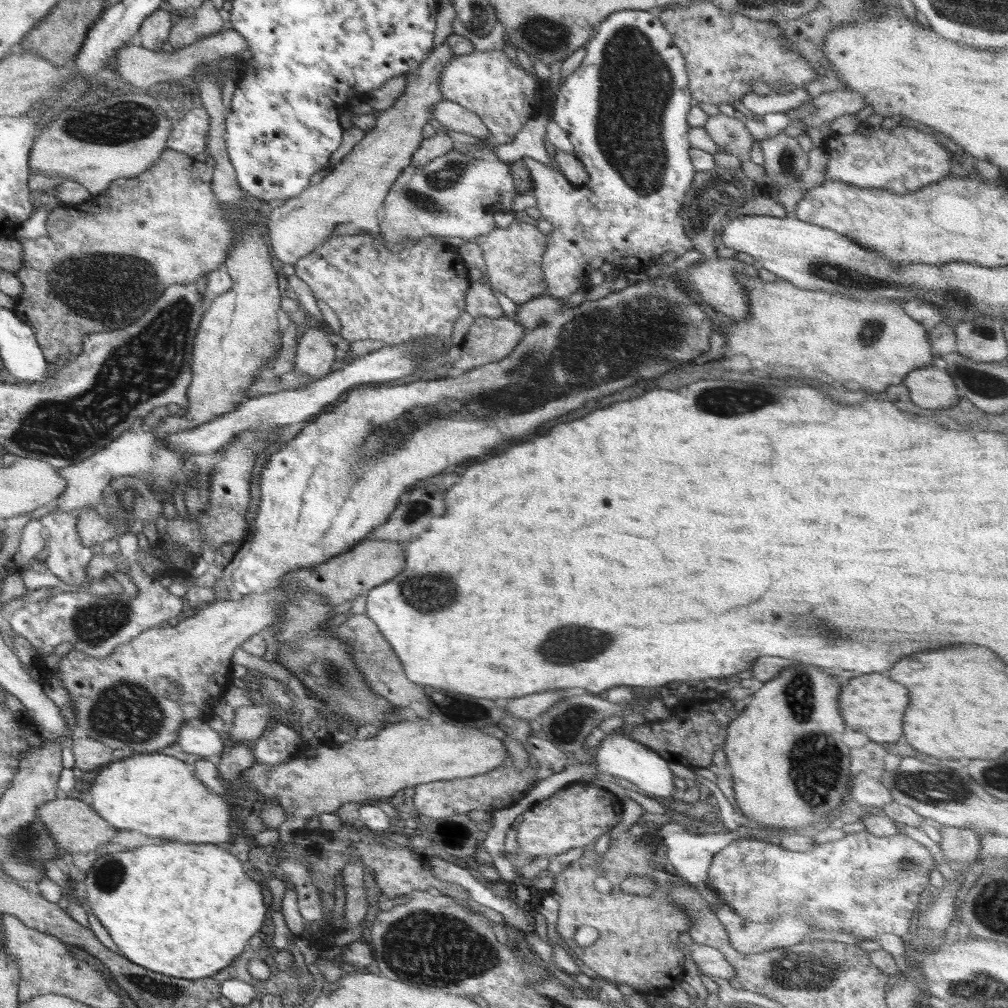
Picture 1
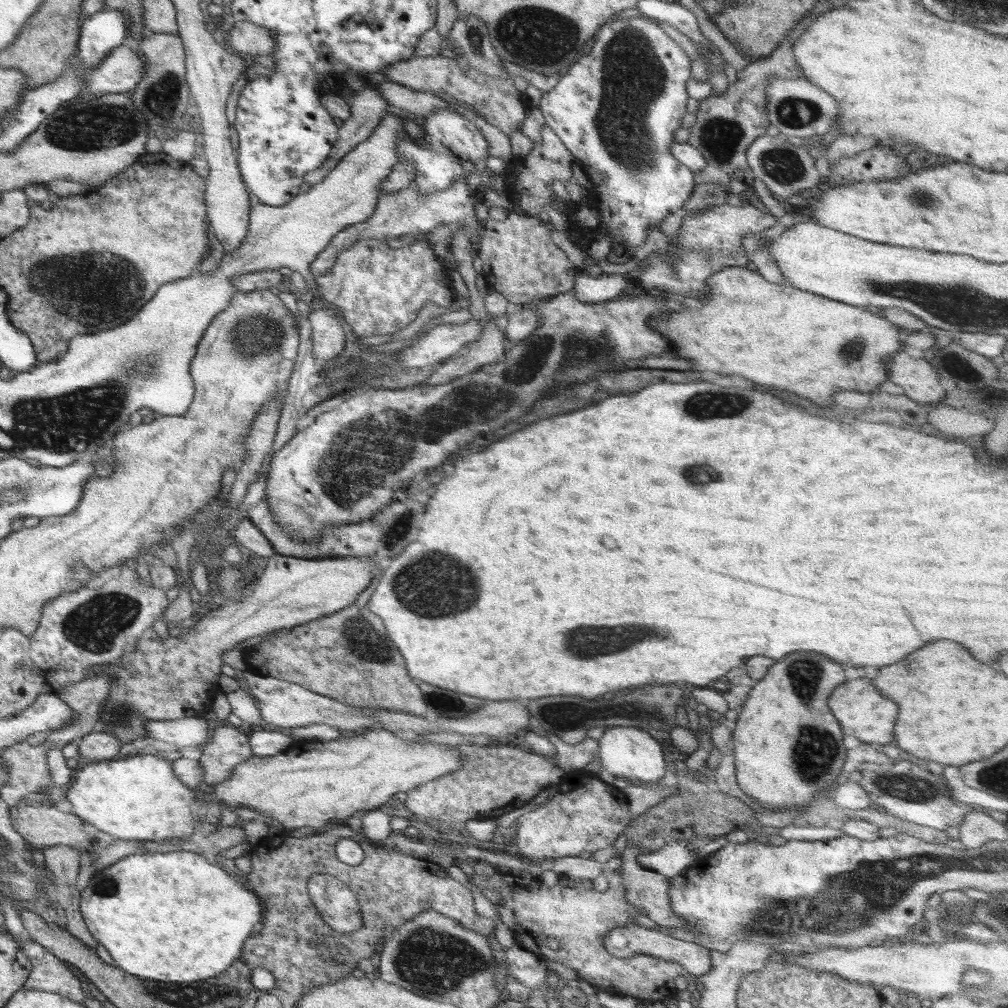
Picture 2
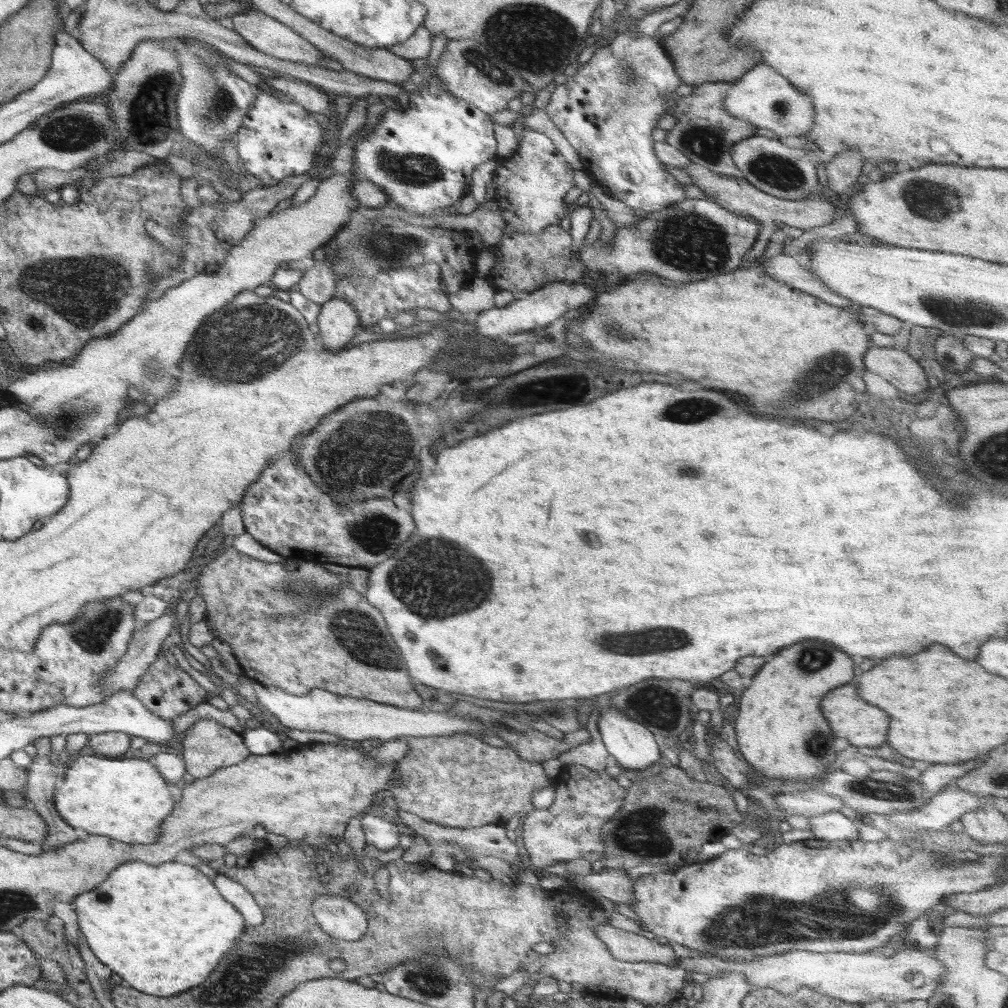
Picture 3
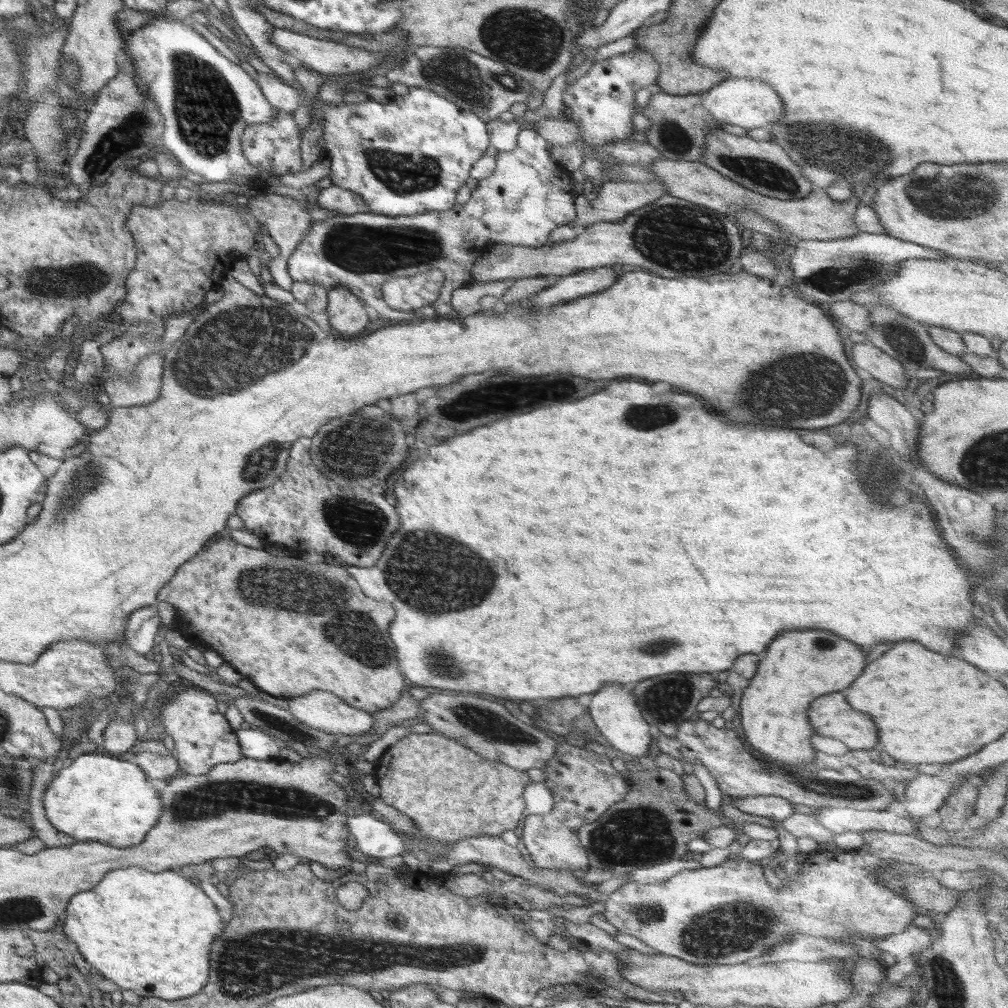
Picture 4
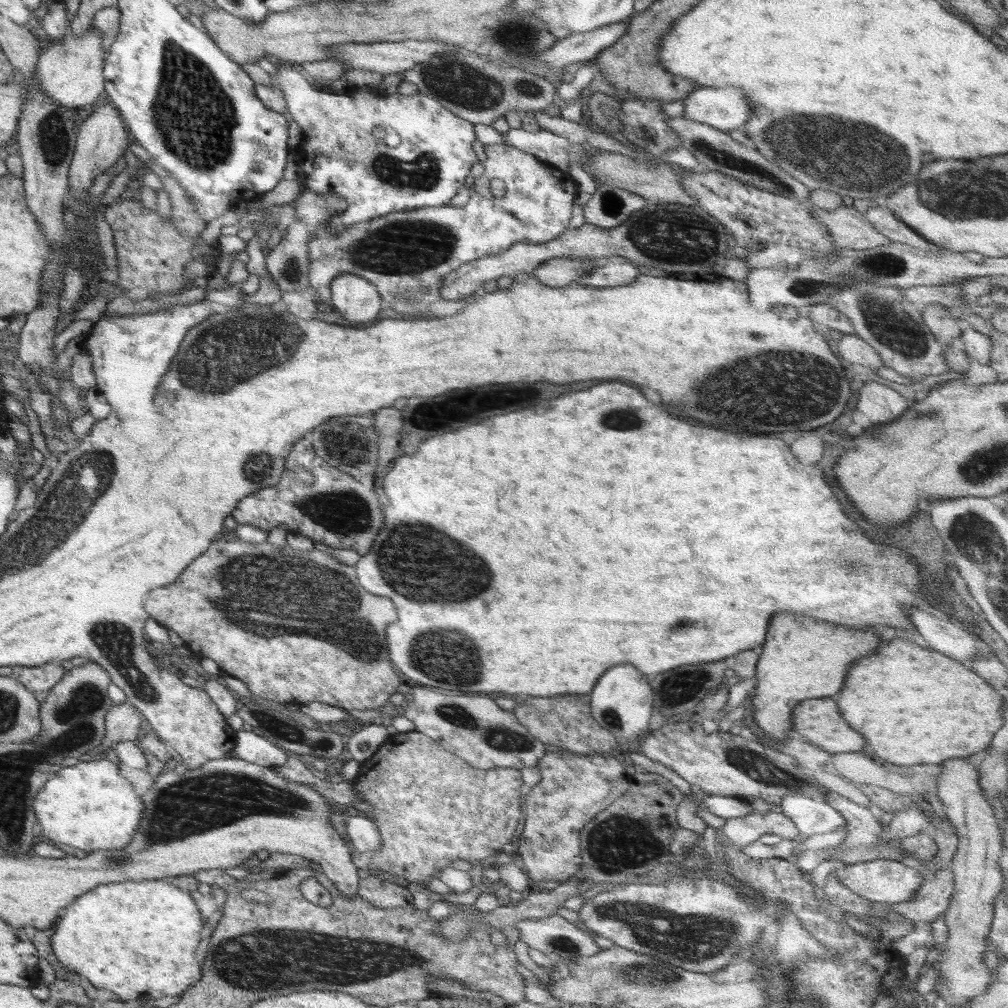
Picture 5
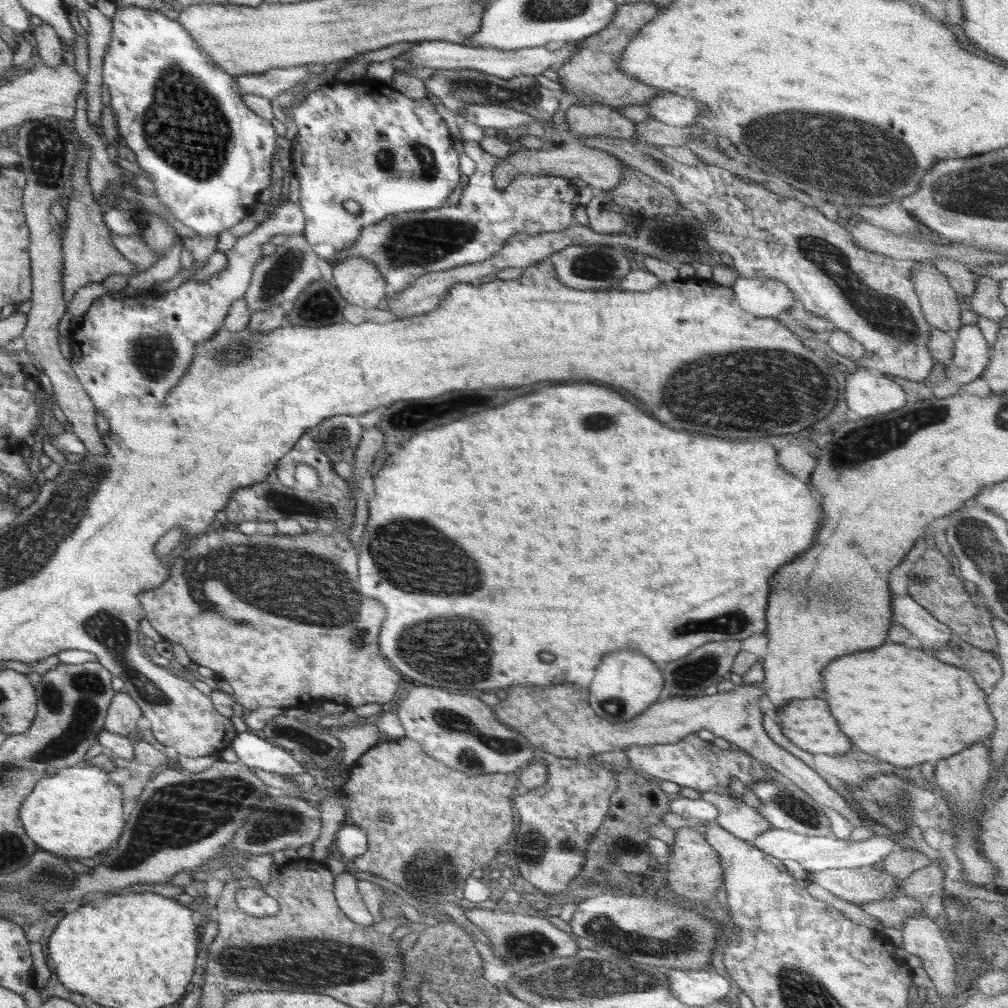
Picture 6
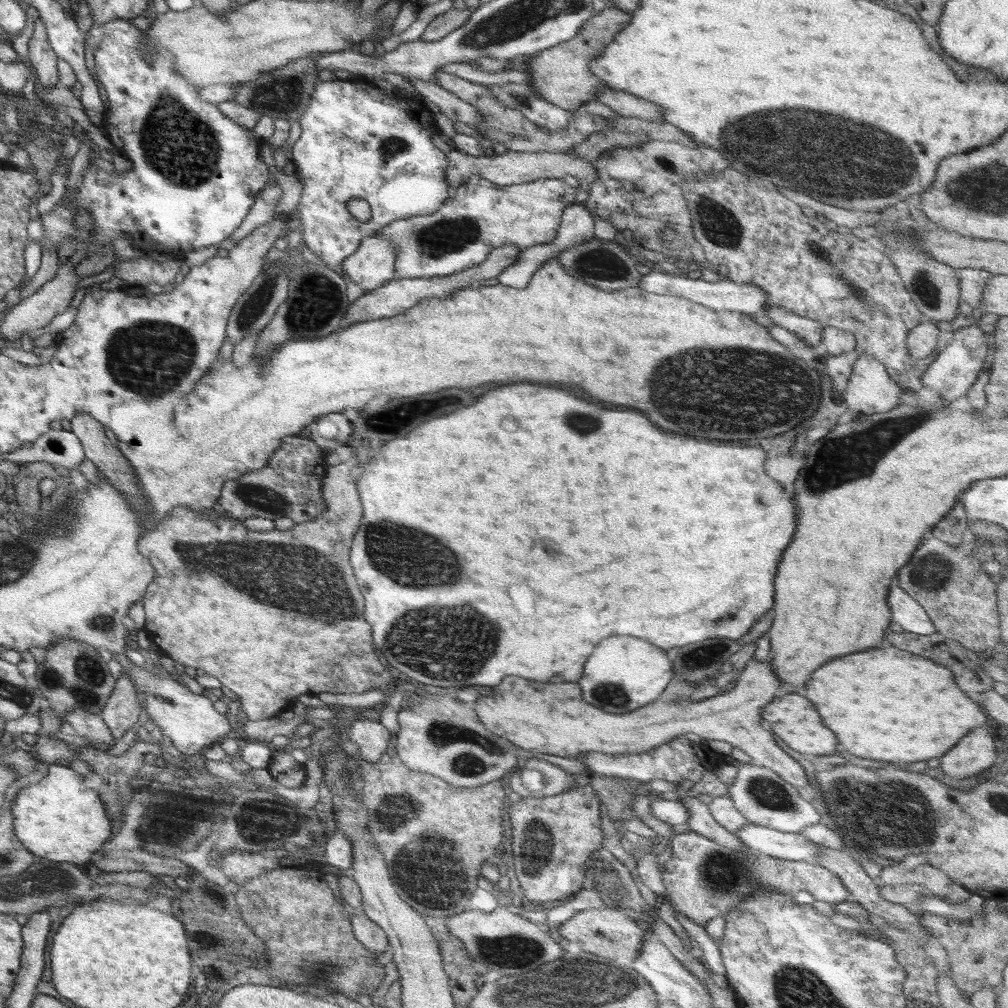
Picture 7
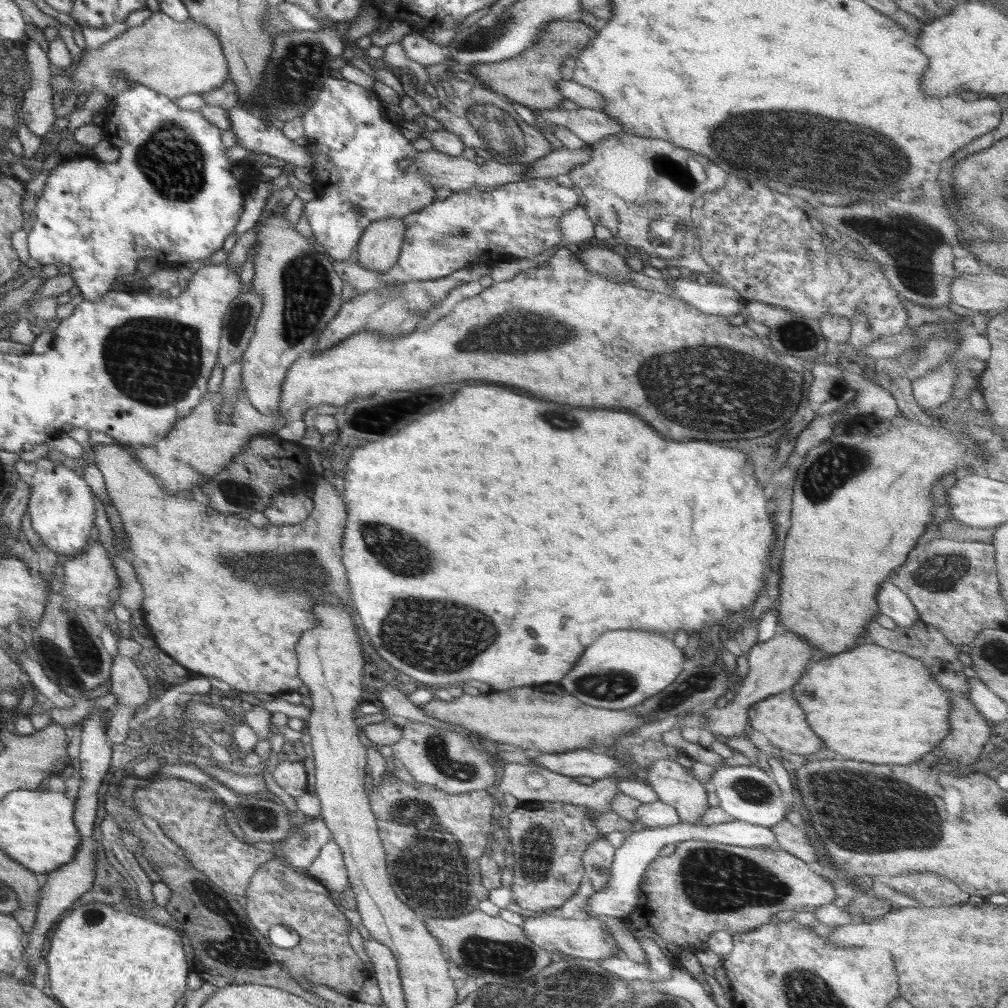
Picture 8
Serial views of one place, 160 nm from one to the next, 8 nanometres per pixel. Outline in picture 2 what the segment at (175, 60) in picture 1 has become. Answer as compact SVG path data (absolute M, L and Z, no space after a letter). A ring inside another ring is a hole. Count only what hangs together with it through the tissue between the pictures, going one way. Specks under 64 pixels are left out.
M237 21L230 24L227 46L233 52L249 58L256 54L272 55L276 42L266 27L253 22ZM118 47L85 76L85 92L101 95L127 93L140 82L142 75L145 75L145 58L140 51Z

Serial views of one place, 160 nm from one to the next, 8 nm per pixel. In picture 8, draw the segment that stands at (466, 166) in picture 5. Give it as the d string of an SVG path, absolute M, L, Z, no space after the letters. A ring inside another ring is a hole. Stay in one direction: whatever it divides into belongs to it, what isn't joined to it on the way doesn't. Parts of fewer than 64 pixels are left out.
M330 77L324 83L322 90L320 90L318 98L316 98L315 103L303 114L303 125L304 134L303 137L306 139L306 147L313 156L313 166L314 174L317 175L313 182L313 187L316 192L316 197L312 200L304 203L303 214L306 214L308 219L308 229L310 230L311 236L313 236L316 243L320 243L323 246L324 252L330 256L332 260L346 260L352 252L352 248L359 243L359 238L365 231L365 228L374 221L384 220L390 217L402 217L409 215L413 212L421 211L423 208L429 207L435 201L436 189L426 181L426 177L423 175L421 170L417 168L409 168L408 170L400 167L400 161L404 159L412 160L414 155L417 155L420 151L417 151L412 142L408 141L400 132L396 122L390 120L384 105L380 104L380 98L375 93L373 89L367 89L358 84L354 84L349 80L342 78Z

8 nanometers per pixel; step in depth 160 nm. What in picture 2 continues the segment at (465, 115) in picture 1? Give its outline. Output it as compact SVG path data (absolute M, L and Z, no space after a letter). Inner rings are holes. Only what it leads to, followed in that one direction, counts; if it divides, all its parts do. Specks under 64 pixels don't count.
M389 80L382 84L375 84L375 88L381 97L387 100L388 104L410 112L410 114L421 114L422 117L425 117L444 107L456 111L434 93L417 91L394 81Z

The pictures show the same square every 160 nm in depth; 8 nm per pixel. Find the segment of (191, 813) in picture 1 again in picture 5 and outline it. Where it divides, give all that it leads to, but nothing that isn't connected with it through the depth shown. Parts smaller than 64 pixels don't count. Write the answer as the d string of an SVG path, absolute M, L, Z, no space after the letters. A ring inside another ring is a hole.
M106 759L80 761L63 767L50 777L34 798L34 811L47 842L61 842L92 851L118 851L132 842L144 818L144 800L134 793L132 783L118 776L118 766Z

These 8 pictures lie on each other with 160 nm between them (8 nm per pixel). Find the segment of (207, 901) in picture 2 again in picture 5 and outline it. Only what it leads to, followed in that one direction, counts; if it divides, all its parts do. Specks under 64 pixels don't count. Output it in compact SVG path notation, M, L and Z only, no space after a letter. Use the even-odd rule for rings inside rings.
M172 878L98 885L94 891L74 900L55 927L50 943L64 970L86 978L96 988L111 990L120 1001L173 997L200 980L202 970L194 962L194 952L200 946L202 918L190 894L178 889Z

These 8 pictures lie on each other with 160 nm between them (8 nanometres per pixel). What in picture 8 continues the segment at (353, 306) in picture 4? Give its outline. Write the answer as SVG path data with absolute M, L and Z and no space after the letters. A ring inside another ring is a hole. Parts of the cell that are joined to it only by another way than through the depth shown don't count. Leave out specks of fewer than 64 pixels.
M390 217L370 223L358 243L358 262L373 271L388 272L398 255L405 237L402 217Z

